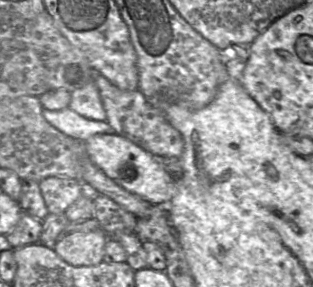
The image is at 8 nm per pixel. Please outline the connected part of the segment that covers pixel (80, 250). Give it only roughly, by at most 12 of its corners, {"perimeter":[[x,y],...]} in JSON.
{"perimeter":[[102,229],[61,236],[55,253],[72,266],[103,262]]}

